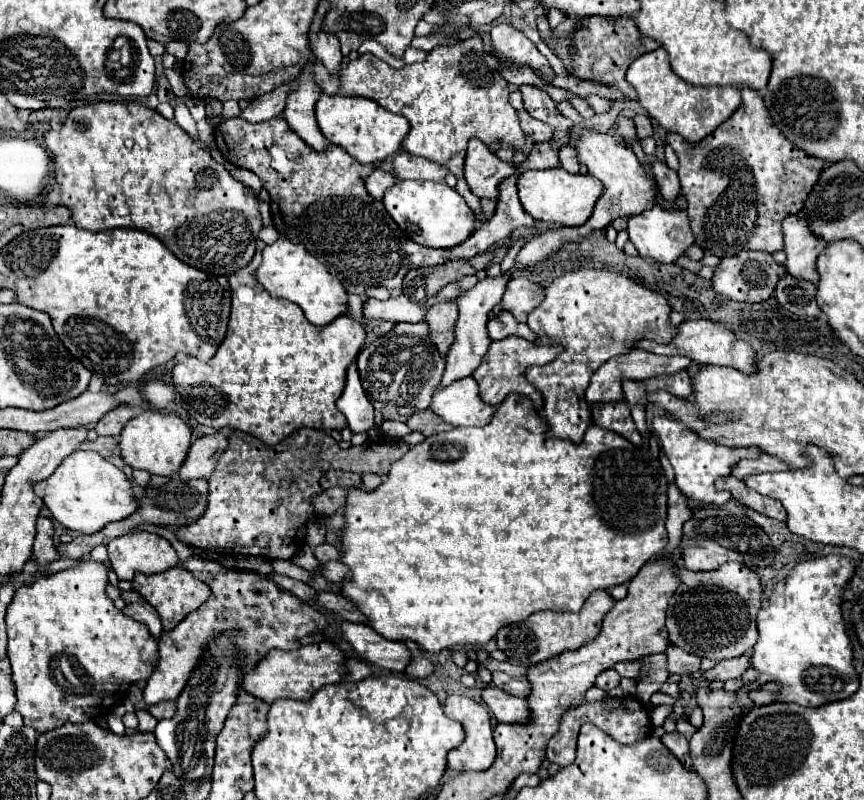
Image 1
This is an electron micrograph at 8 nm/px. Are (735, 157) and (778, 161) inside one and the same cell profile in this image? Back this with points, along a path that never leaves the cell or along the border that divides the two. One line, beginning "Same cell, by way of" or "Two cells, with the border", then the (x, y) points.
Same cell, by way of (753, 149), (772, 158)

